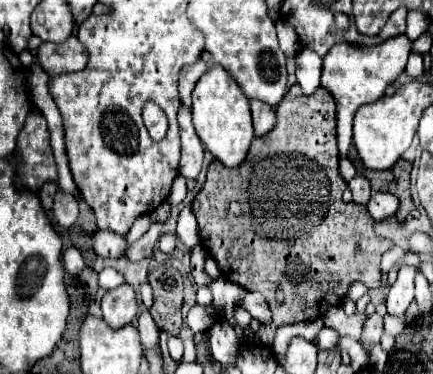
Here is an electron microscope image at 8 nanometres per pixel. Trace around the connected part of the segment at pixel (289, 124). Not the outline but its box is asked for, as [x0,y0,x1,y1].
[192,85,392,345]

